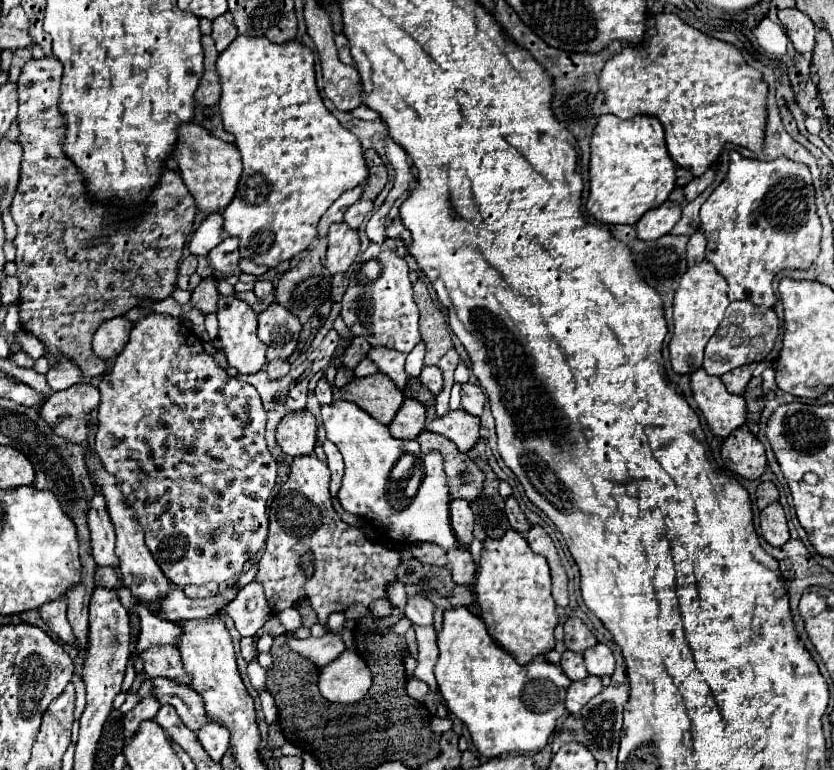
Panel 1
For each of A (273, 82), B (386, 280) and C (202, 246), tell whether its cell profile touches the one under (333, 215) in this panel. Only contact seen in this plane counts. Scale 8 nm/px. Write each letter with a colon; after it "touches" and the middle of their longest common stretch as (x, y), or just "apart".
A: touches (331, 205)
B: apart
C: apart

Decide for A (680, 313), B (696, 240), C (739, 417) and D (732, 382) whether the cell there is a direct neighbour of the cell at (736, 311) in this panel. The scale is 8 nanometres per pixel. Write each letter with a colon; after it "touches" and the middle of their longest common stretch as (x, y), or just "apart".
A: touches (713, 334)
B: apart
C: touches (710, 374)
D: touches (737, 367)

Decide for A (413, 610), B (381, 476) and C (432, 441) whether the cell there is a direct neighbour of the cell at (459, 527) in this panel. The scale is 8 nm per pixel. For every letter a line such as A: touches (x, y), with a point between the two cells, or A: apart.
A: apart
B: touches (451, 525)
C: touches (462, 499)

